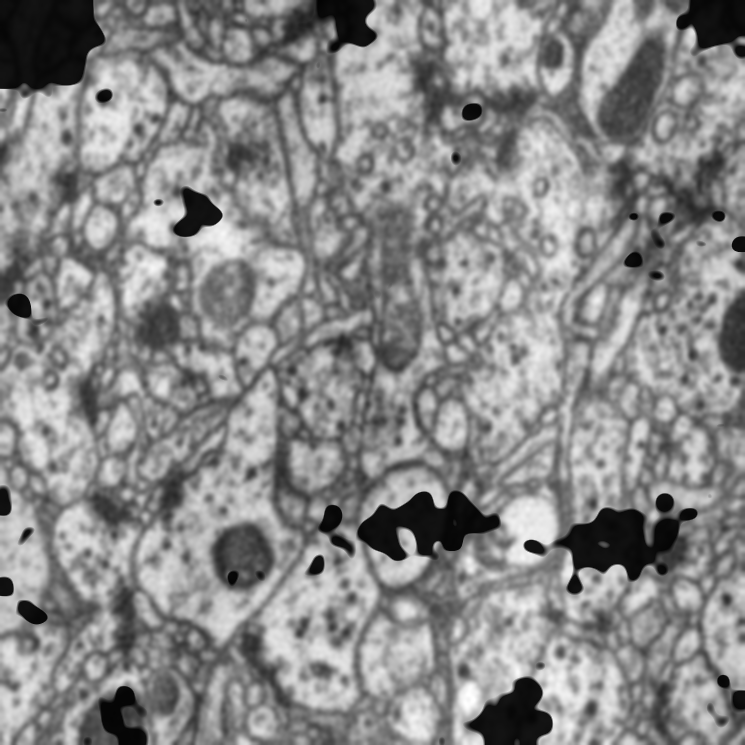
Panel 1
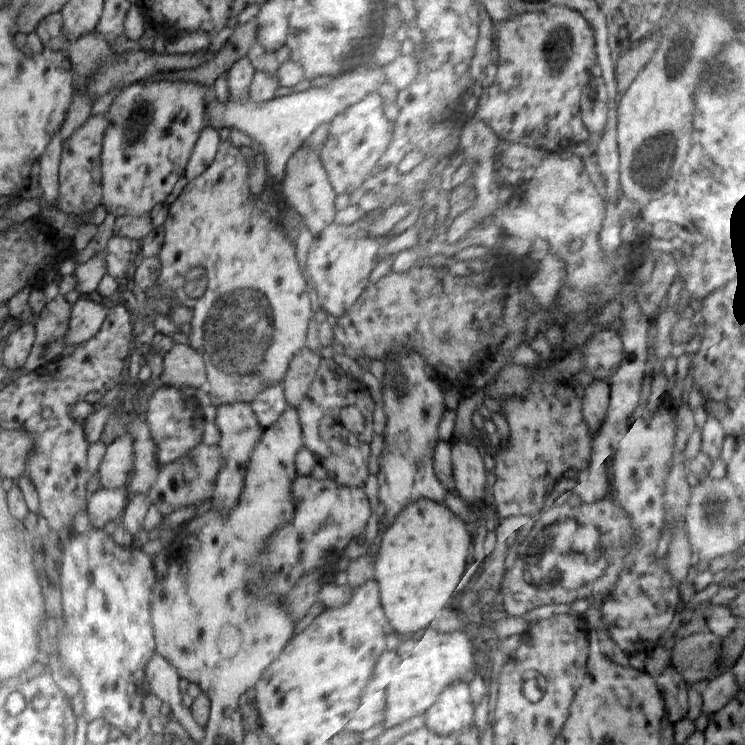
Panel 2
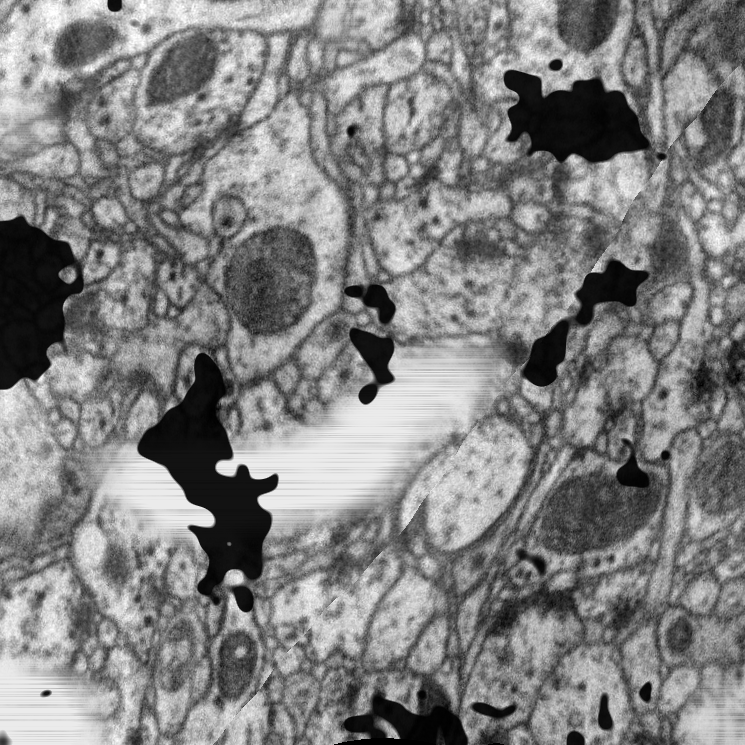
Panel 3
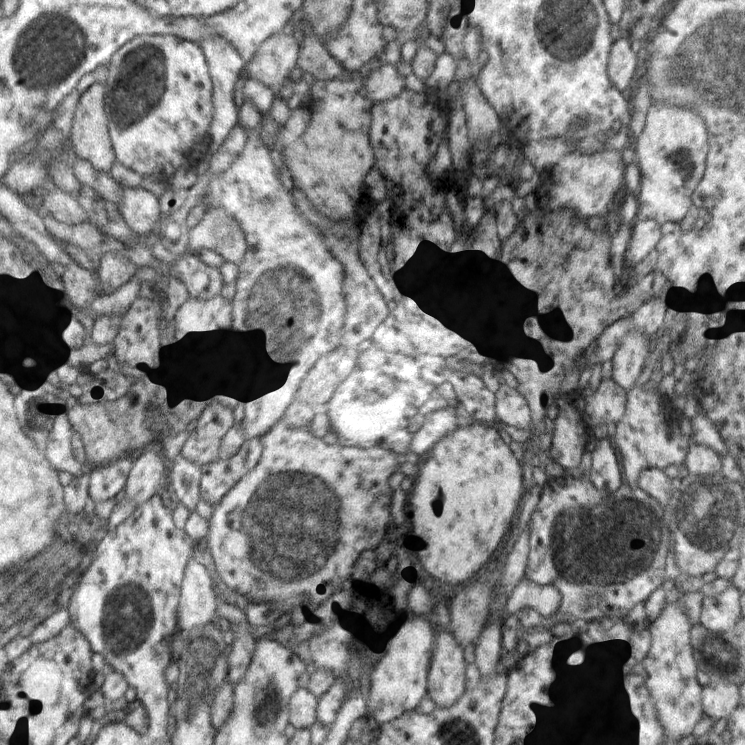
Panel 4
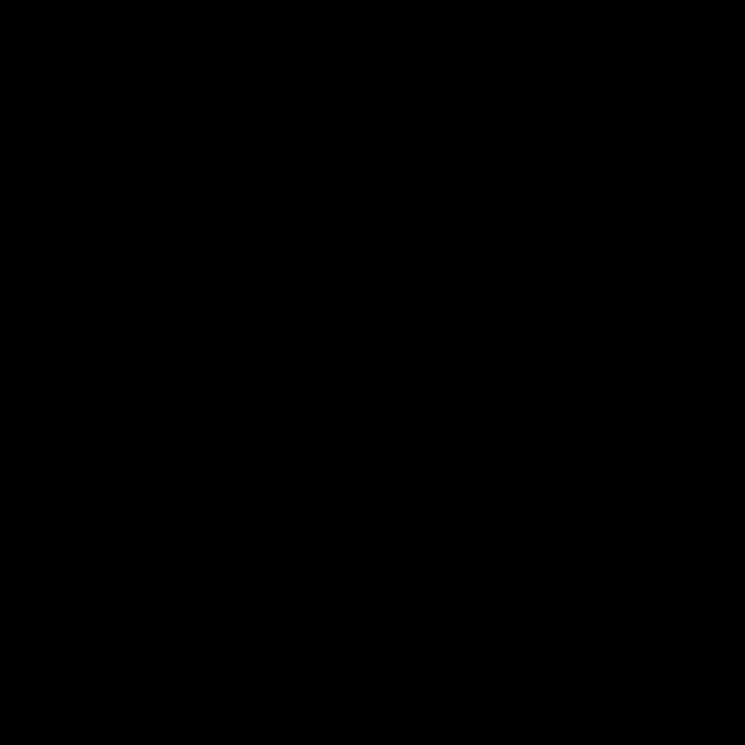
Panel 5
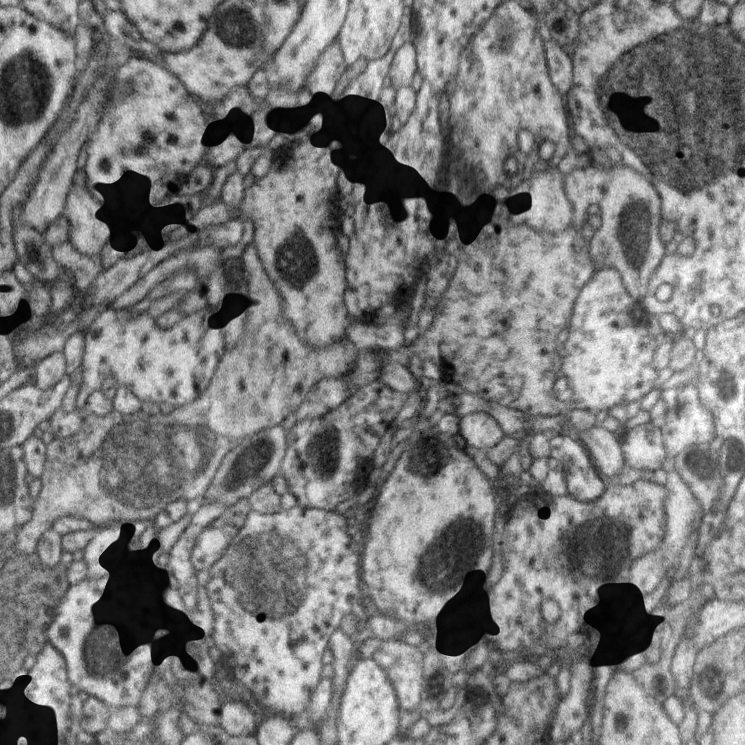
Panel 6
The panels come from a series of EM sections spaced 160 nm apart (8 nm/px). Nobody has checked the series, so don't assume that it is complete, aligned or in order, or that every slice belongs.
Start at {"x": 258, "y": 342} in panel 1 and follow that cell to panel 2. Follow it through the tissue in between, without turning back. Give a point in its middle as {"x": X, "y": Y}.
{"x": 271, "y": 403}

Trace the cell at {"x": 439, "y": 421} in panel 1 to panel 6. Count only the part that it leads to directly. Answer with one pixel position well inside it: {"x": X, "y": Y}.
{"x": 479, "y": 429}

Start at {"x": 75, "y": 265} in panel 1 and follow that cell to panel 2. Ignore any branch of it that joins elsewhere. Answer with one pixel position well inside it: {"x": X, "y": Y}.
{"x": 86, "y": 320}

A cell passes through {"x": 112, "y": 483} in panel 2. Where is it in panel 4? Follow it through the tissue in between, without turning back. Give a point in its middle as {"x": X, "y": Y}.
{"x": 147, "y": 473}

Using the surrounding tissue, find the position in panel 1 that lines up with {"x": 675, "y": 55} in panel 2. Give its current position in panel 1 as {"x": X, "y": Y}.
{"x": 633, "y": 1}

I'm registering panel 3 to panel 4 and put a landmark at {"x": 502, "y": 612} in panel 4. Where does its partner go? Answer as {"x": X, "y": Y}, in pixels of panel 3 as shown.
{"x": 485, "y": 579}

